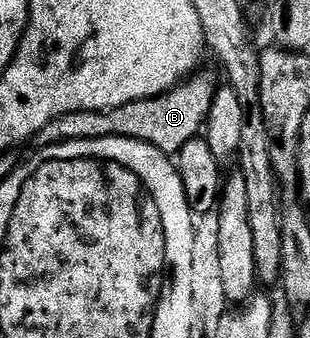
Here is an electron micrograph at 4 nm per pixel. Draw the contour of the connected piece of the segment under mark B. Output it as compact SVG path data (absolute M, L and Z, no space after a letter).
M198 71L175 88L161 93L158 97L143 99L135 103L127 103L118 109L110 109L106 113L84 113L75 111L67 115L59 115L59 119L51 119L43 131L33 136L32 144L41 151L49 151L62 145L65 141L74 143L97 143L100 137L130 137L143 143L151 143L159 151L176 155L191 138L198 136L209 119L211 103L215 99L219 82L209 73Z

